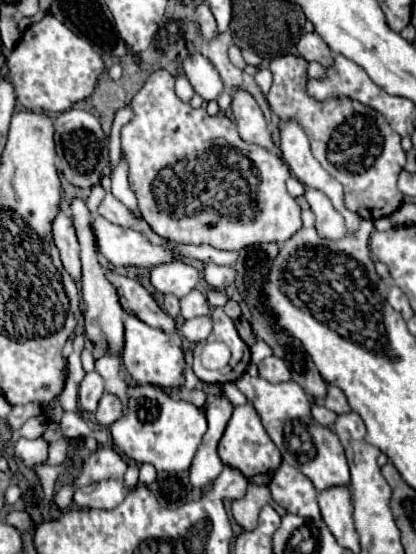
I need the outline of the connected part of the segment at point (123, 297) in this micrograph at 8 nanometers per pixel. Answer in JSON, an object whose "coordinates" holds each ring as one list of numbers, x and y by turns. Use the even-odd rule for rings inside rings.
{"coordinates":[[105,268,105,276,109,276,109,282,115,286,115,292,119,296,119,304,127,314,137,316,145,324,153,328,161,328,163,332,171,332,175,328,173,318,169,318,153,300,149,290,141,286,137,280,131,280,123,274,117,274,115,270]]}

